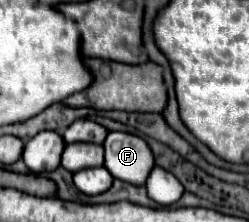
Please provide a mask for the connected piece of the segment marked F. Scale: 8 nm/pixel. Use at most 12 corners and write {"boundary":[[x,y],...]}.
{"boundary":[[110,132],[102,146],[114,178],[146,182],[154,156],[140,136]]}

